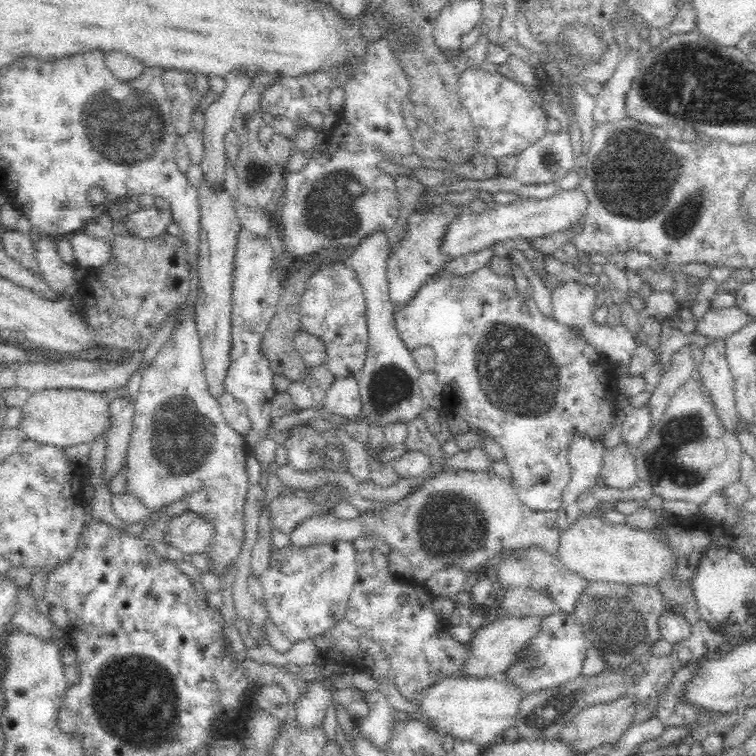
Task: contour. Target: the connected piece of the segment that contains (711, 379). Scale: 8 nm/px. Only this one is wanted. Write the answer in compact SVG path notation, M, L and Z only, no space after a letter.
M709 338L710 342L701 348L701 360L702 362L698 365L700 381L704 388L710 393L711 399L716 405L717 416L721 419L724 427L728 431L734 430L734 425L739 423L736 410L735 393L734 393L734 378L730 370L726 347L725 338Z

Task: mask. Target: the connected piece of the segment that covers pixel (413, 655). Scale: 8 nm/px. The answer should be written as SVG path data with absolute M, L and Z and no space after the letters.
M376 546L374 549L356 551L356 562L357 578L353 584L346 614L336 626L318 639L314 639L315 644L337 646L341 652L340 662L345 661L353 667L367 668L379 683L395 683L399 692L407 699L410 698L412 691L418 690L419 687L430 686L440 678L461 677L458 664L462 662L466 646L451 635L448 625L434 613L432 607L434 595L425 586L420 588L420 584L412 586L404 584L404 580L402 582L390 580L388 559Z

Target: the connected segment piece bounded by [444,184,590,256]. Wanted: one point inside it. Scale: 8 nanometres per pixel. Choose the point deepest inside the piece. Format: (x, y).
(523, 218)

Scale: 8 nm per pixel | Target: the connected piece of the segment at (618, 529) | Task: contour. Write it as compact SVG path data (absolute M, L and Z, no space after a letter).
M582 511L561 532L556 554L564 568L579 574L586 581L610 580L620 584L659 582L666 576L666 568L672 564L672 552L653 540L648 532L634 530L625 523L610 523L599 513L590 511Z

